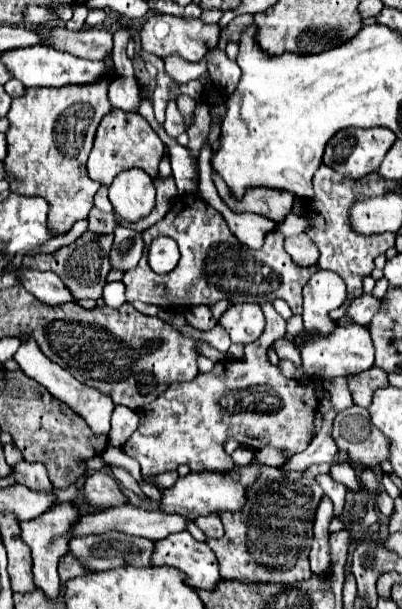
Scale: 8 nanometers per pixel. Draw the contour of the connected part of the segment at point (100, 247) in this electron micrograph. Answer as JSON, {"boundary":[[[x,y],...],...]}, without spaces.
{"boundary":[[[85,231],[77,241],[61,247],[59,251],[55,251],[51,255],[41,255],[41,259],[23,257],[21,265],[27,267],[27,269],[57,271],[57,275],[61,275],[63,283],[67,283],[67,287],[71,289],[71,293],[75,297],[79,297],[79,299],[99,299],[103,285],[105,285],[105,277],[111,271],[111,267],[109,267],[111,245],[113,245],[113,235],[97,235],[97,233]]]}

